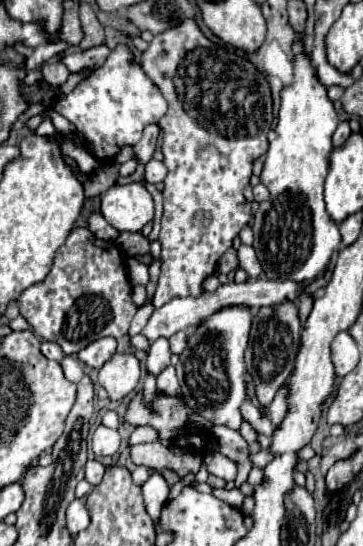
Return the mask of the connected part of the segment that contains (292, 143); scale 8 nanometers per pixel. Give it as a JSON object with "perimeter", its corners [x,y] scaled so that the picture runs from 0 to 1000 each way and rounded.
{"perimeter":[[[818,70],[802,84],[807,92],[807,154],[774,165],[774,198],[758,231],[758,253],[741,260],[741,275],[730,282],[730,304],[719,315],[719,333],[747,352],[736,370],[713,374],[697,403],[702,443],[697,454],[725,487],[725,498],[747,513],[813,513],[813,516],[857,516],[884,505],[901,491],[901,480],[923,458],[939,451],[939,429],[928,410],[895,388],[890,366],[890,333],[906,315],[906,282],[917,275],[912,249],[934,227],[917,187],[901,179],[901,161],[879,150],[857,106],[840,95],[835,70]]]}

